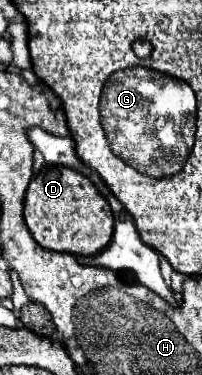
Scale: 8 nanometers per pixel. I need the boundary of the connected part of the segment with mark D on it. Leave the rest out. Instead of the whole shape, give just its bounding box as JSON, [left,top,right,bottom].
[25,164,113,256]

